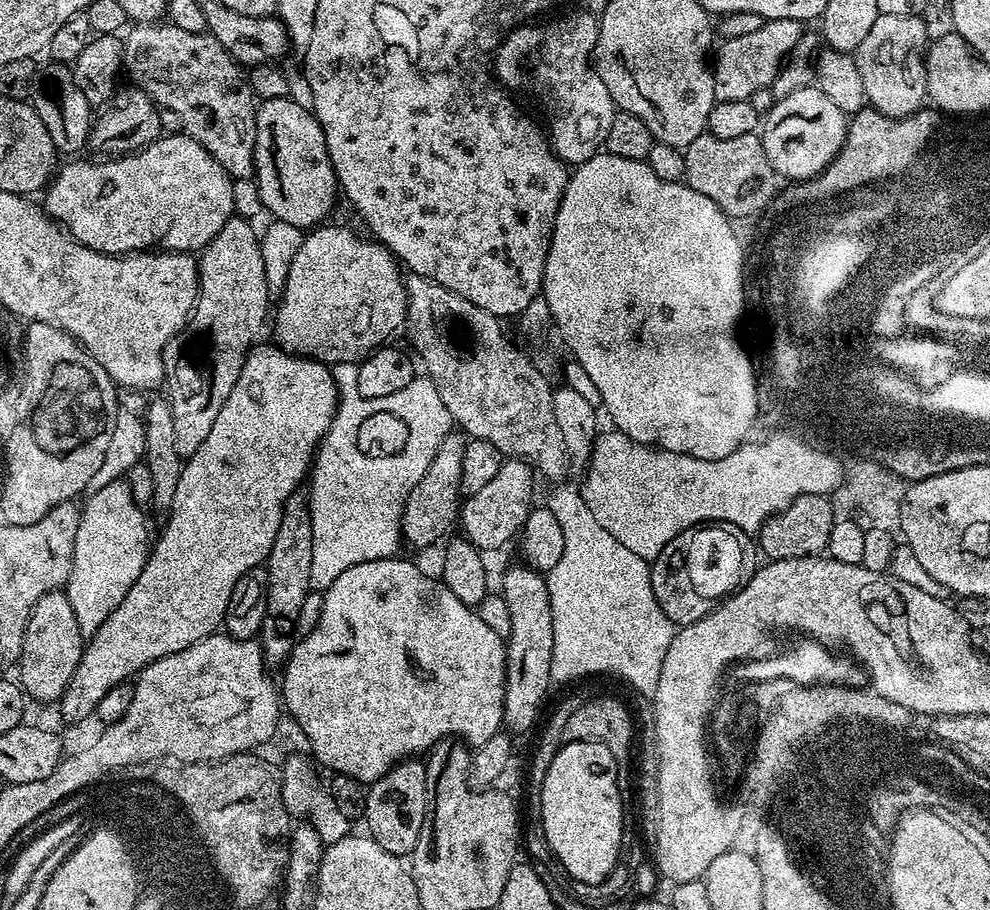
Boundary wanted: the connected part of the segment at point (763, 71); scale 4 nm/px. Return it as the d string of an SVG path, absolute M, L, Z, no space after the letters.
M770 20L754 30L754 34L729 36L714 52L714 94L719 102L751 101L752 95L763 88L771 88L780 67L794 50L802 35L798 20Z

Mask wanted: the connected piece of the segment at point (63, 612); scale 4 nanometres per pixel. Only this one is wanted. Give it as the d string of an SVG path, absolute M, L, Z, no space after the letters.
M67 591L47 592L42 598L38 598L24 631L24 641L20 647L20 659L18 661L18 669L20 668L18 683L20 687L31 699L33 696L36 700L59 701L68 688L68 683L74 678L74 670L78 670L78 662L82 658L85 647L86 640L80 634L78 618L74 618L74 610L68 601Z

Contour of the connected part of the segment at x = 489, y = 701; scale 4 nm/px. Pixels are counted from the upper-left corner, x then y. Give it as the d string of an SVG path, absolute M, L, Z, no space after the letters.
M400 559L358 562L358 566L350 566L350 570L338 574L331 586L323 589L324 605L314 630L303 633L293 643L292 652L282 668L282 704L287 715L289 712L296 719L297 726L304 731L304 736L312 747L311 755L316 755L326 767L333 768L333 773L359 780L365 786L385 776L401 760L435 749L439 745L436 743L447 736L461 736L471 746L479 746L497 736L504 724L504 679L508 665L506 640L482 622L475 607L454 598L454 594L450 594L448 587L437 577L435 580L434 577L427 576L418 565Z

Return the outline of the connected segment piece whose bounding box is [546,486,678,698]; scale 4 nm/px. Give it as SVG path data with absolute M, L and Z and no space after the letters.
M556 486L552 493L549 494L548 500L546 500L546 506L554 514L554 518L558 518L558 526L562 526L562 558L558 558L558 566L554 566L546 573L546 579L548 582L548 593L550 594L550 610L552 611L552 621L554 622L554 654L552 655L552 679L559 682L559 680L576 680L579 676L592 676L595 672L613 672L616 676L621 676L628 684L633 684L638 691L644 695L644 698L651 697L652 691L658 686L658 674L662 674L662 658L666 658L666 650L670 650L670 642L676 636L678 631L677 625L673 624L671 620L666 618L666 614L658 606L658 602L654 598L654 586L652 585L652 569L649 561L638 558L638 554L634 554L631 550L626 550L626 546L622 546L622 542L618 542L618 538L614 538L614 534L610 534L610 530L606 530L602 524L600 524L598 518L594 518L592 511L588 509L587 502L584 501L583 495L579 491L576 492L572 488L560 488L564 486Z

